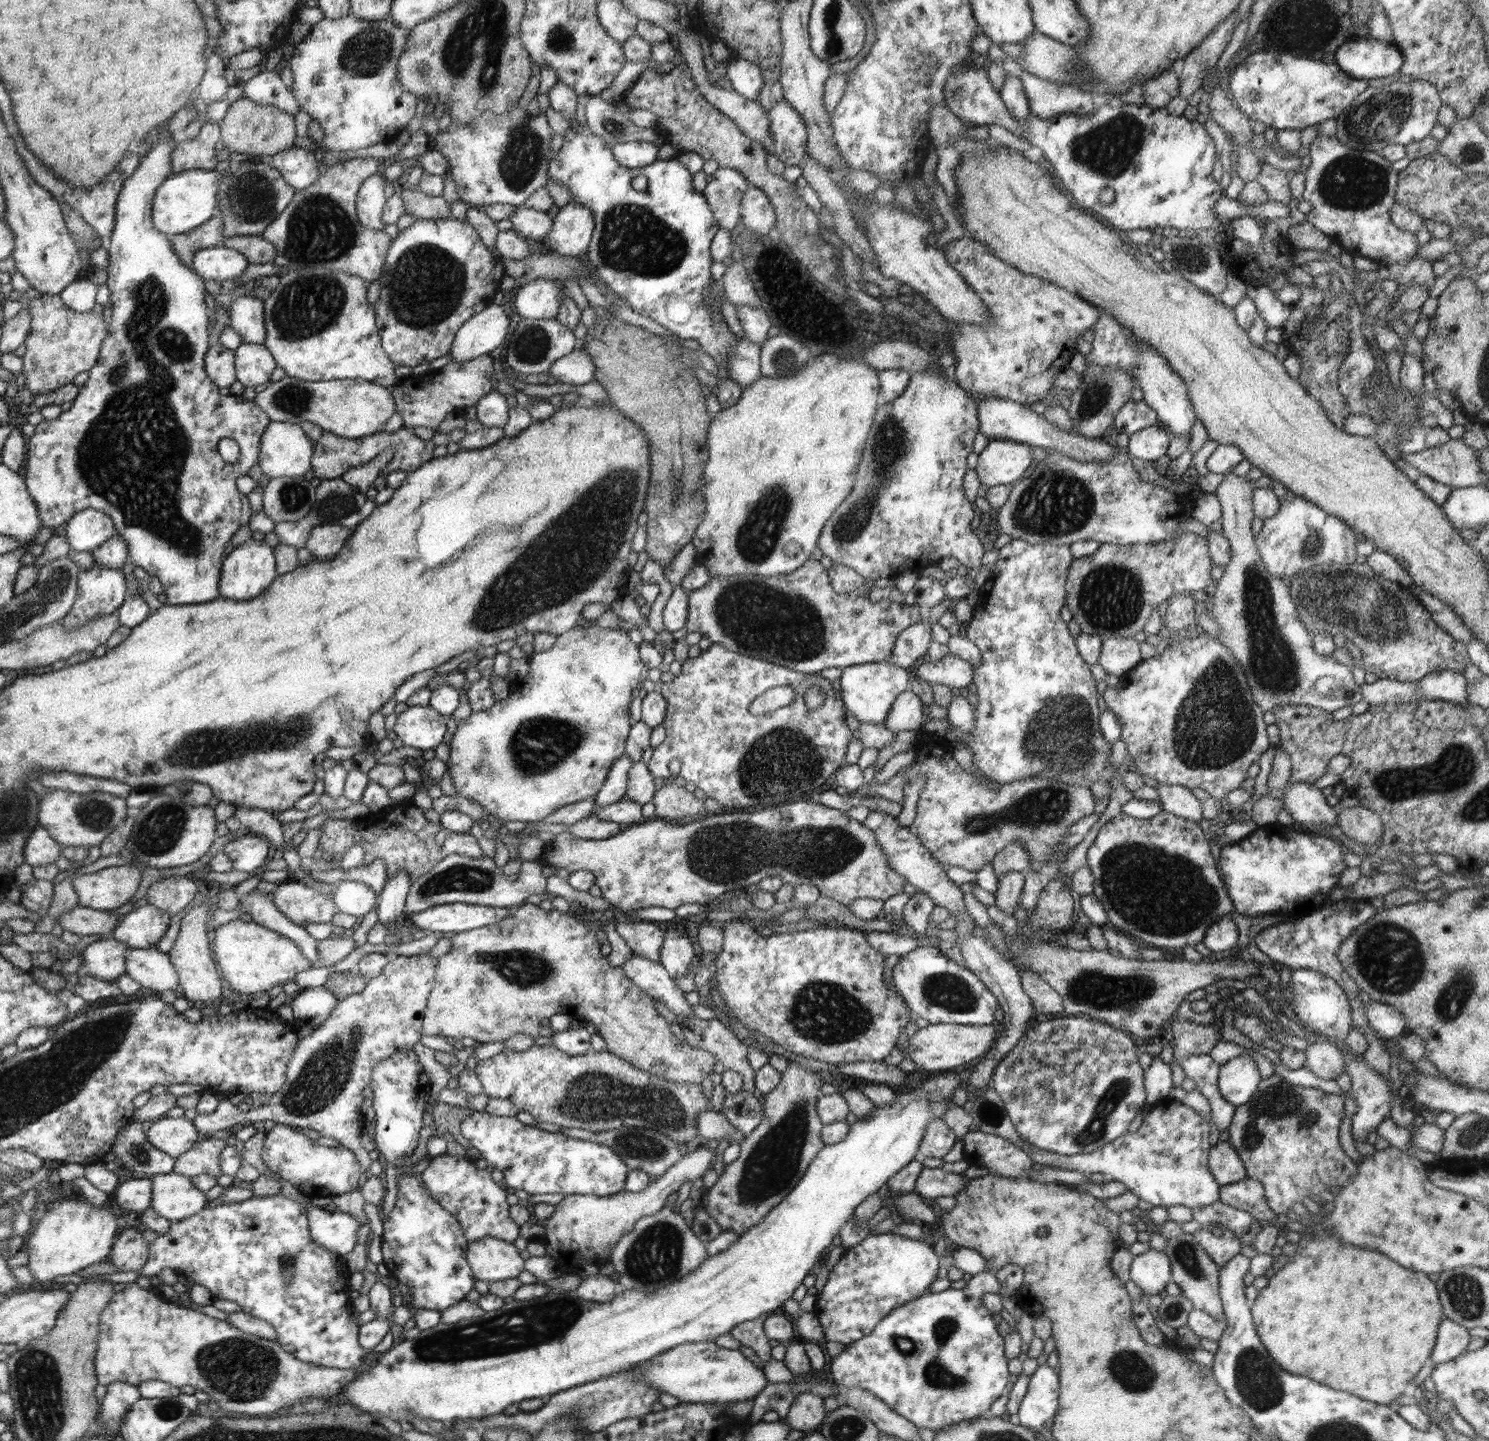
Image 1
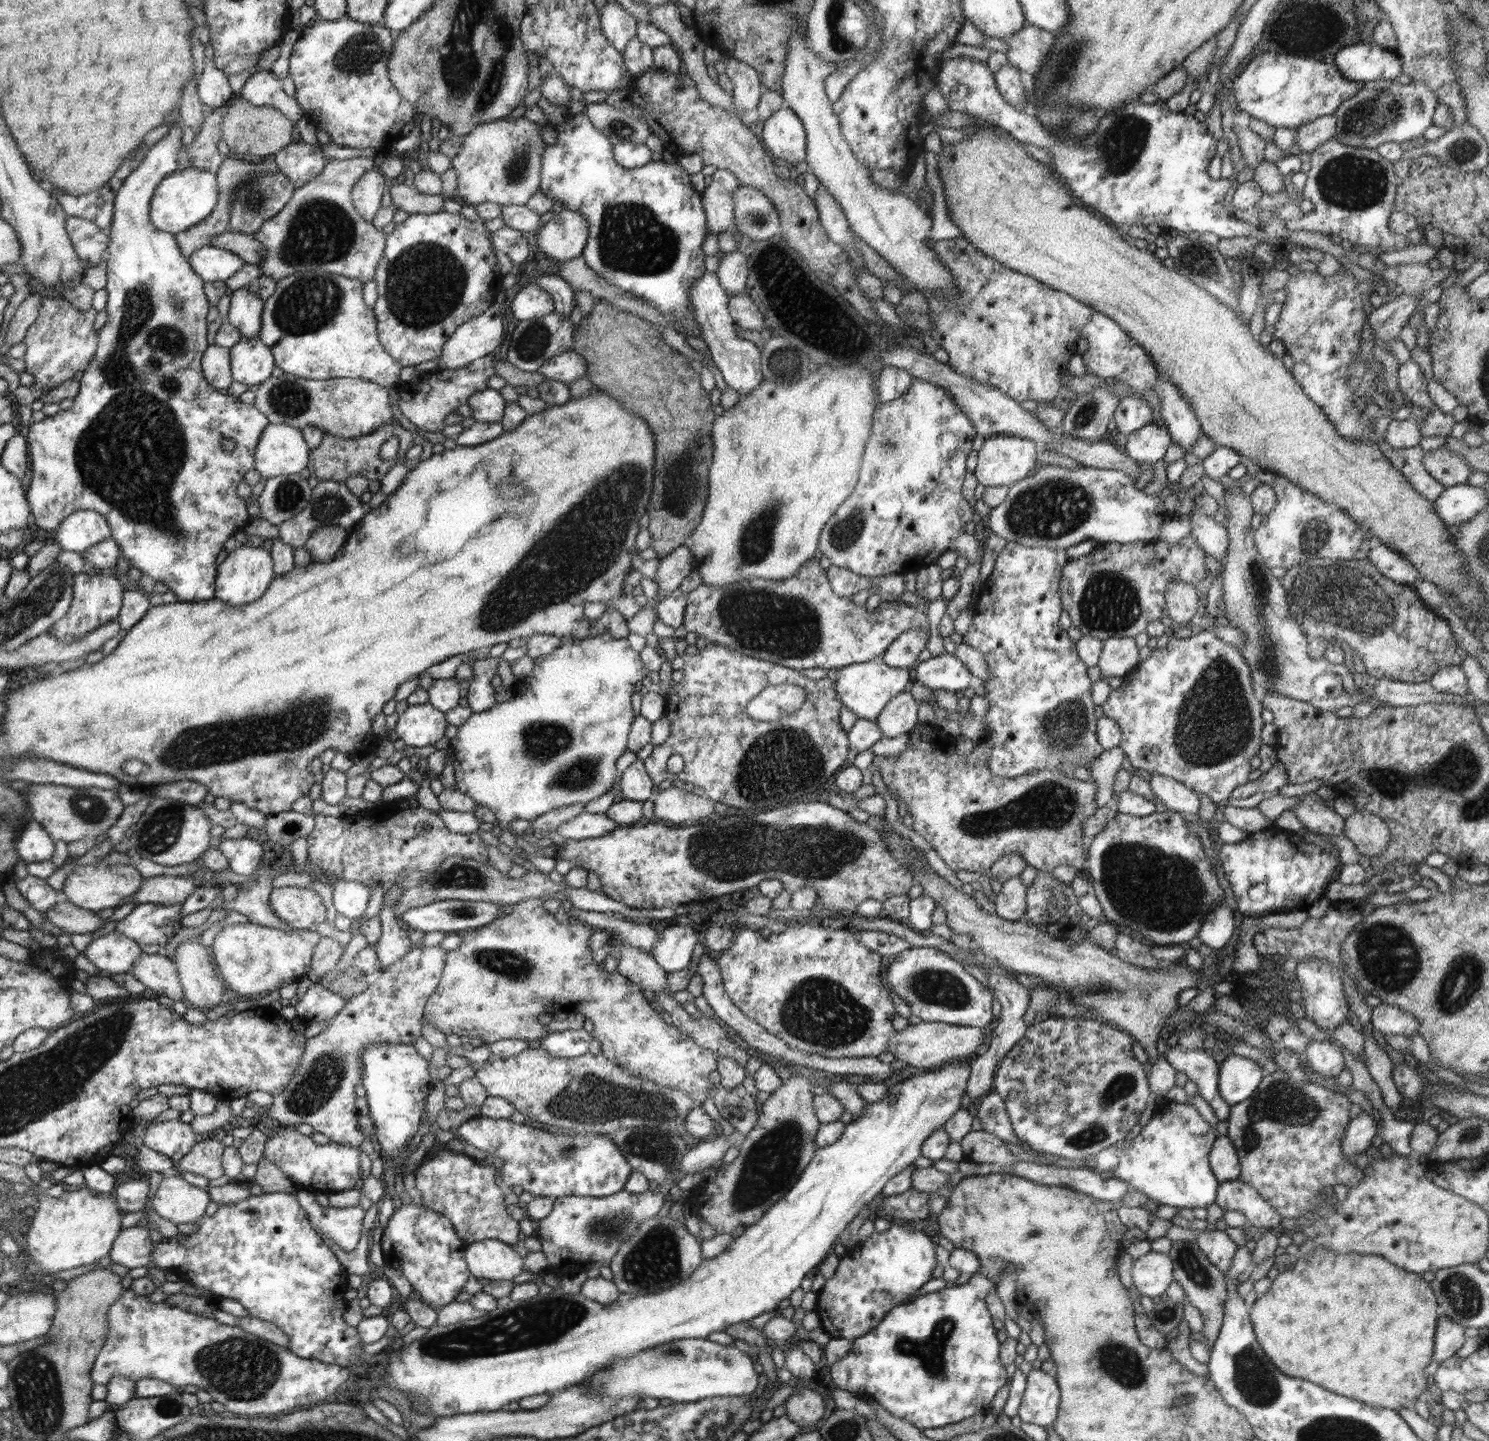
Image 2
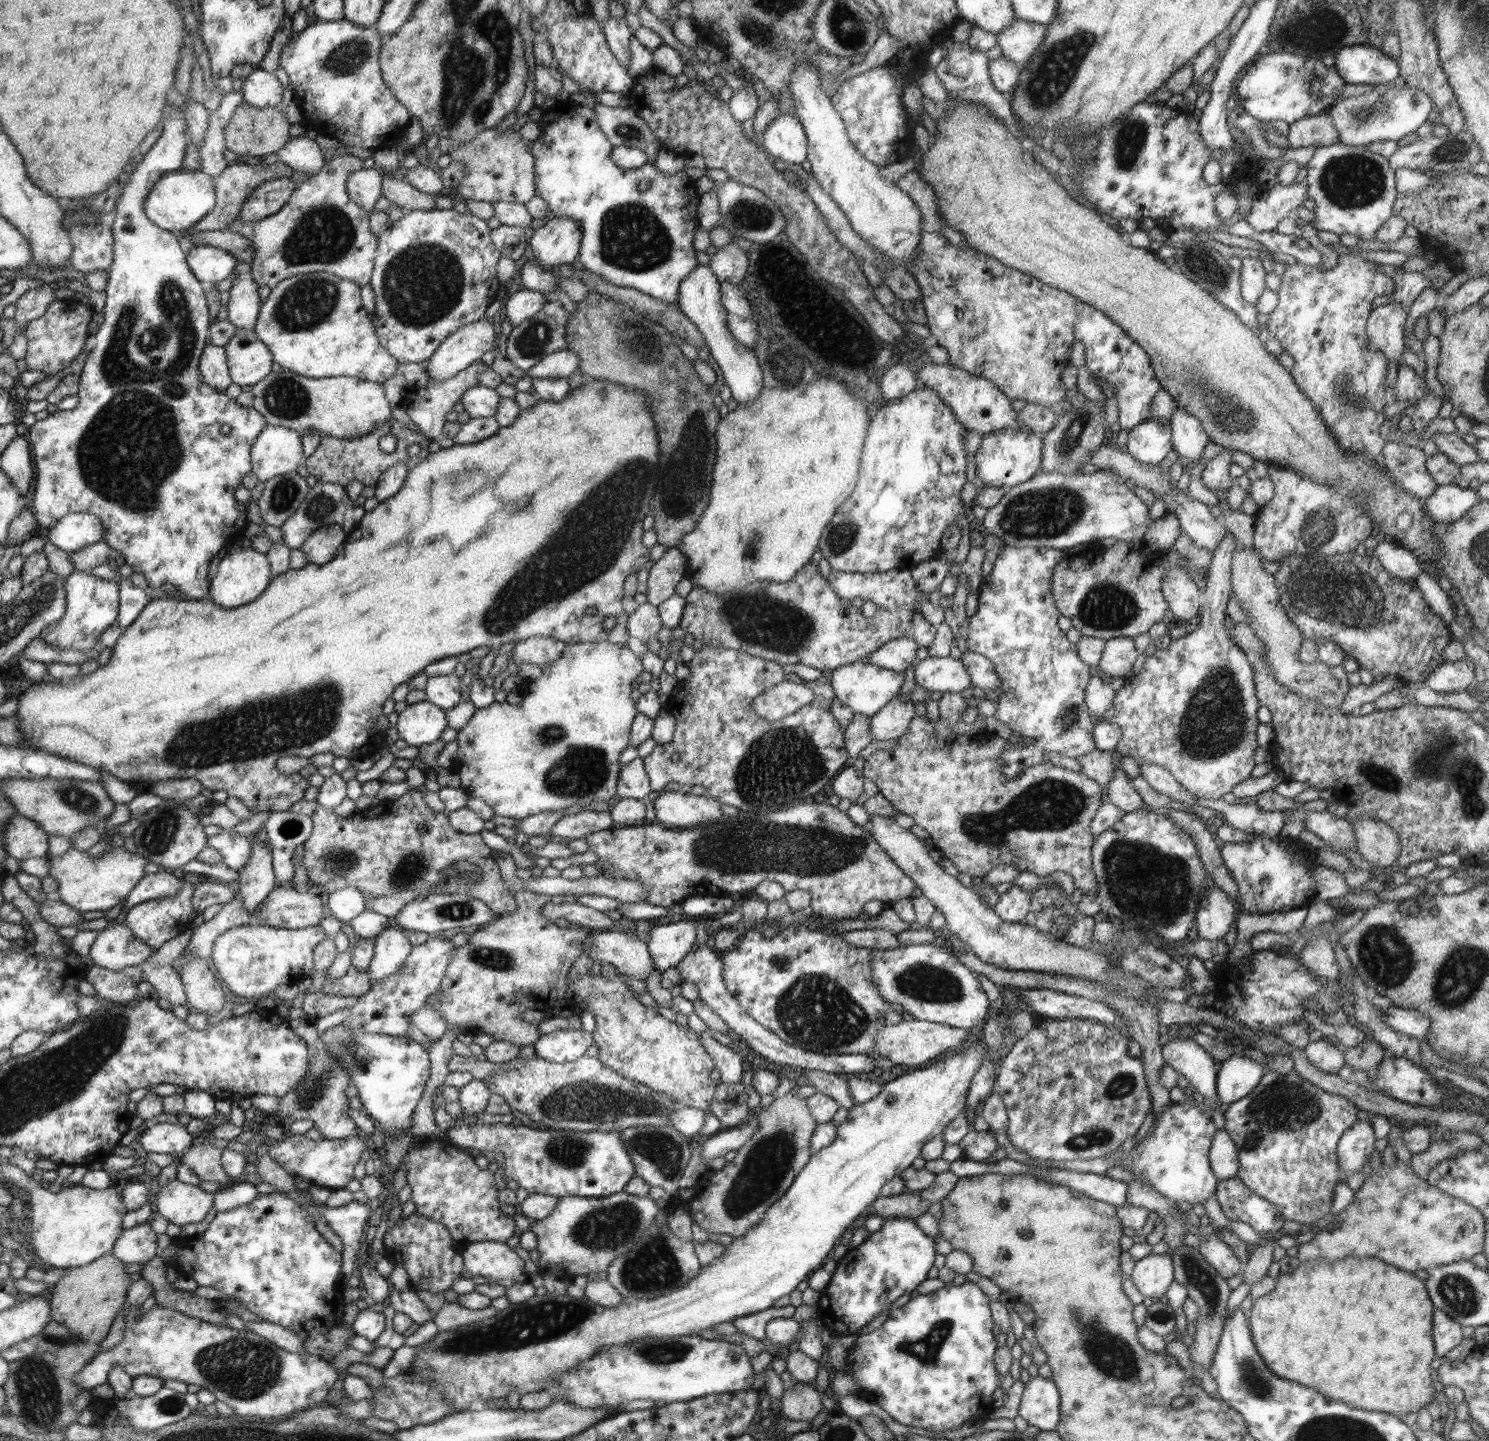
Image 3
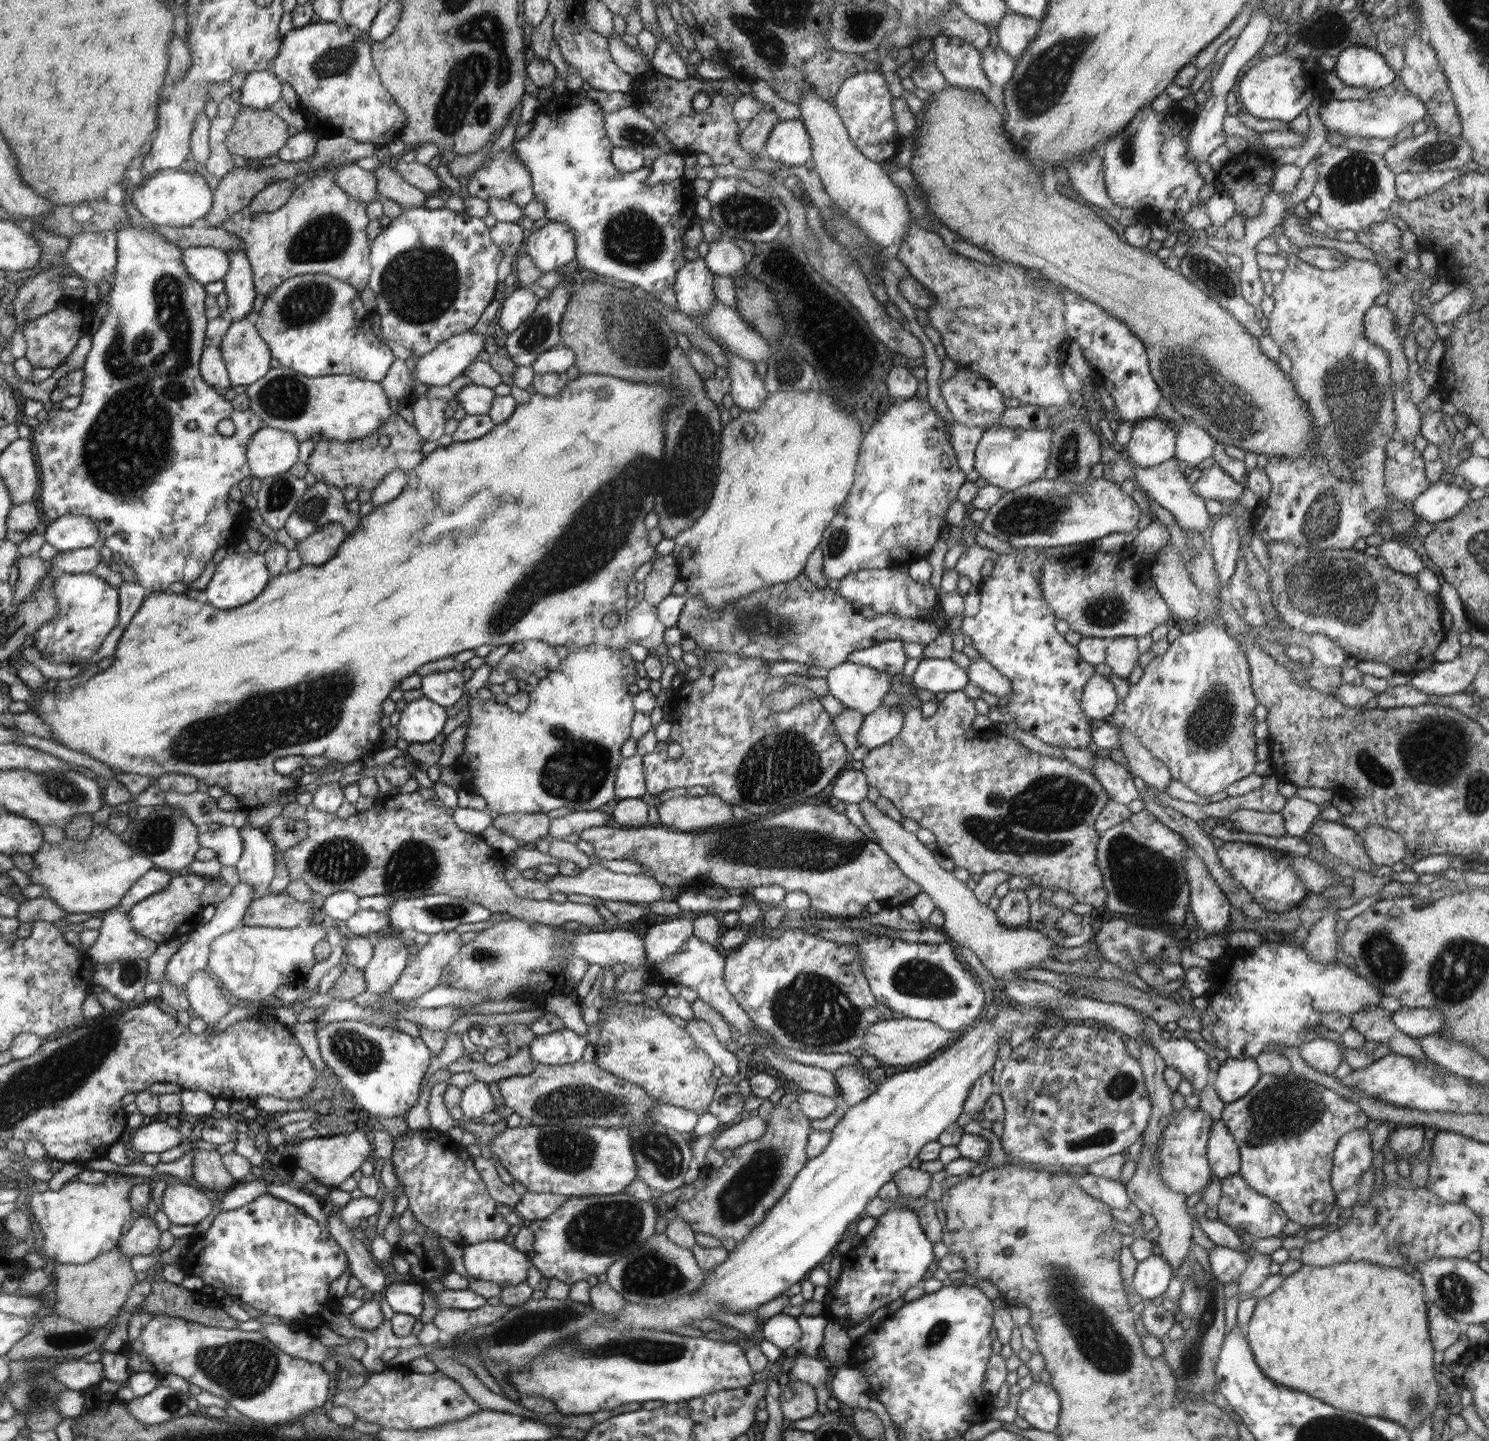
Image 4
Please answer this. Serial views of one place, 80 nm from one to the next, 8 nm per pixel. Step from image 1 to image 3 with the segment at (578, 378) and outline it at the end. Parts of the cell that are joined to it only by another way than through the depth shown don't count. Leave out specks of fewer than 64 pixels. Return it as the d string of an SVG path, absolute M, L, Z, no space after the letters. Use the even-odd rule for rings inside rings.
M570 348L544 357L527 371L533 378L568 378L578 368L578 355Z

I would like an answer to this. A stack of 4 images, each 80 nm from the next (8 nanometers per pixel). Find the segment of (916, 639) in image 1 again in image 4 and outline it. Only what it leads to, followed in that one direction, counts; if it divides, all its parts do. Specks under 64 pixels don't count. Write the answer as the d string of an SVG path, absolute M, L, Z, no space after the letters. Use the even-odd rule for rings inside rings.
M887 640L870 648L855 650L848 655L850 662L899 677L904 671L907 660L902 640Z

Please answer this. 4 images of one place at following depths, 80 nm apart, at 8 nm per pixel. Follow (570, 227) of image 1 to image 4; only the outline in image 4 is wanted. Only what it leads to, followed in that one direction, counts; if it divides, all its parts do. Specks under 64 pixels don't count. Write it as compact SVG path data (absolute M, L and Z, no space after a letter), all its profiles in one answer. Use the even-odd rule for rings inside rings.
M552 221L534 231L526 240L526 250L534 265L542 273L548 273L558 271L560 267L574 260L575 243L574 233L568 225Z

